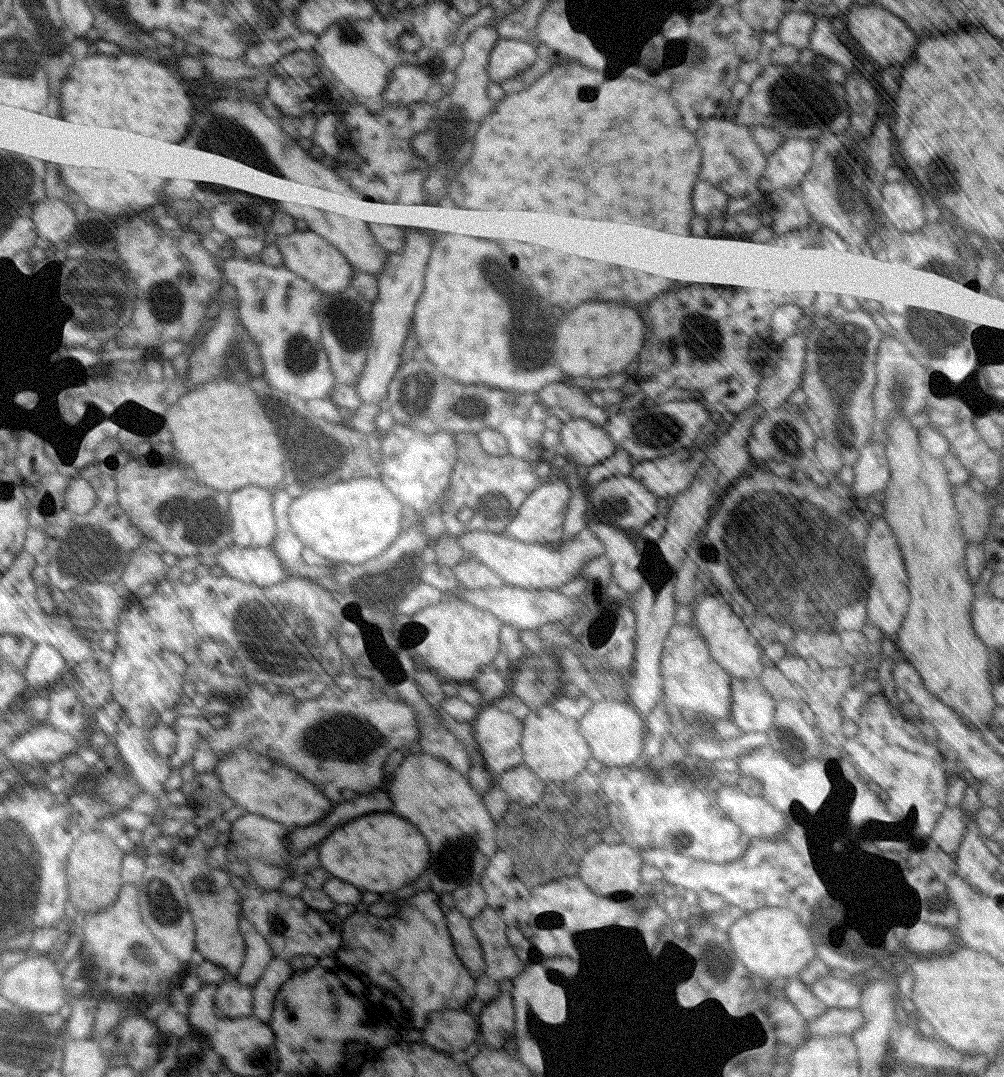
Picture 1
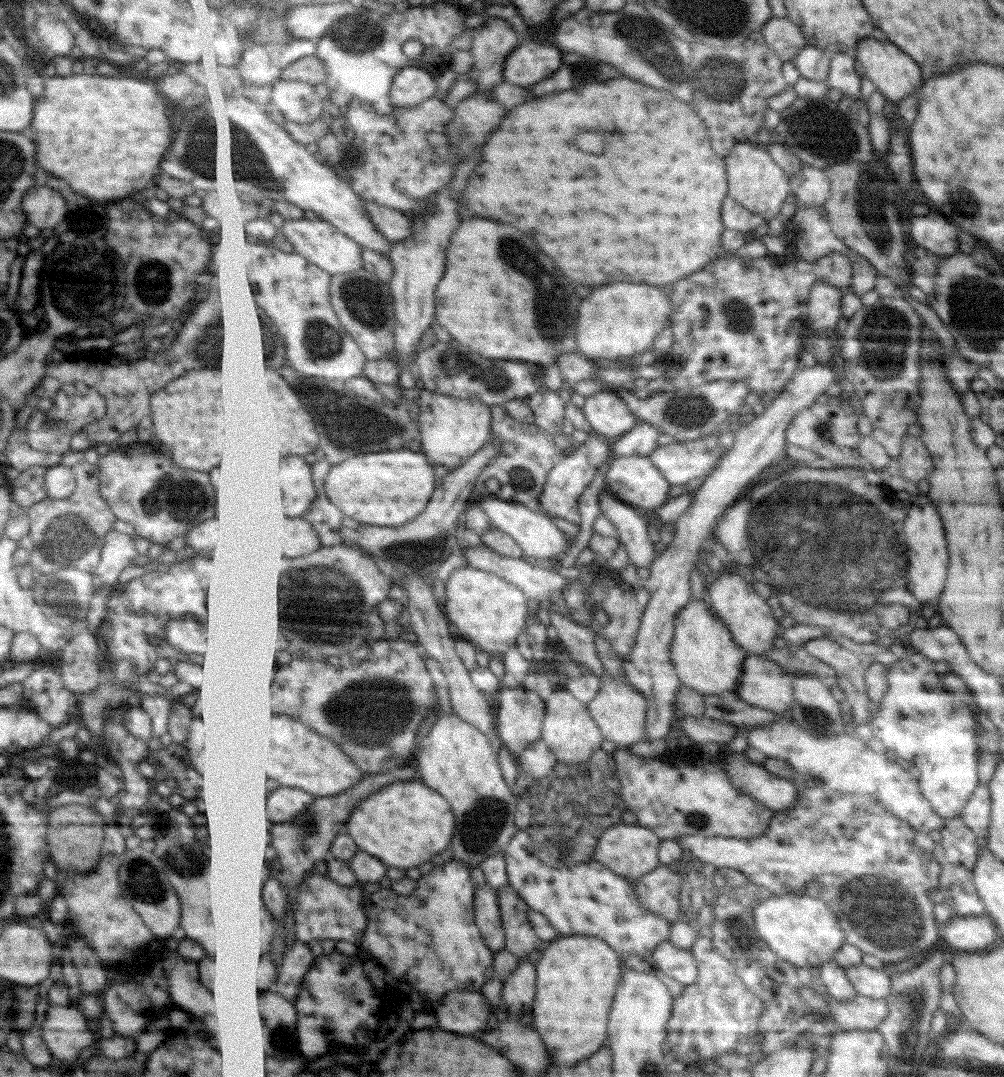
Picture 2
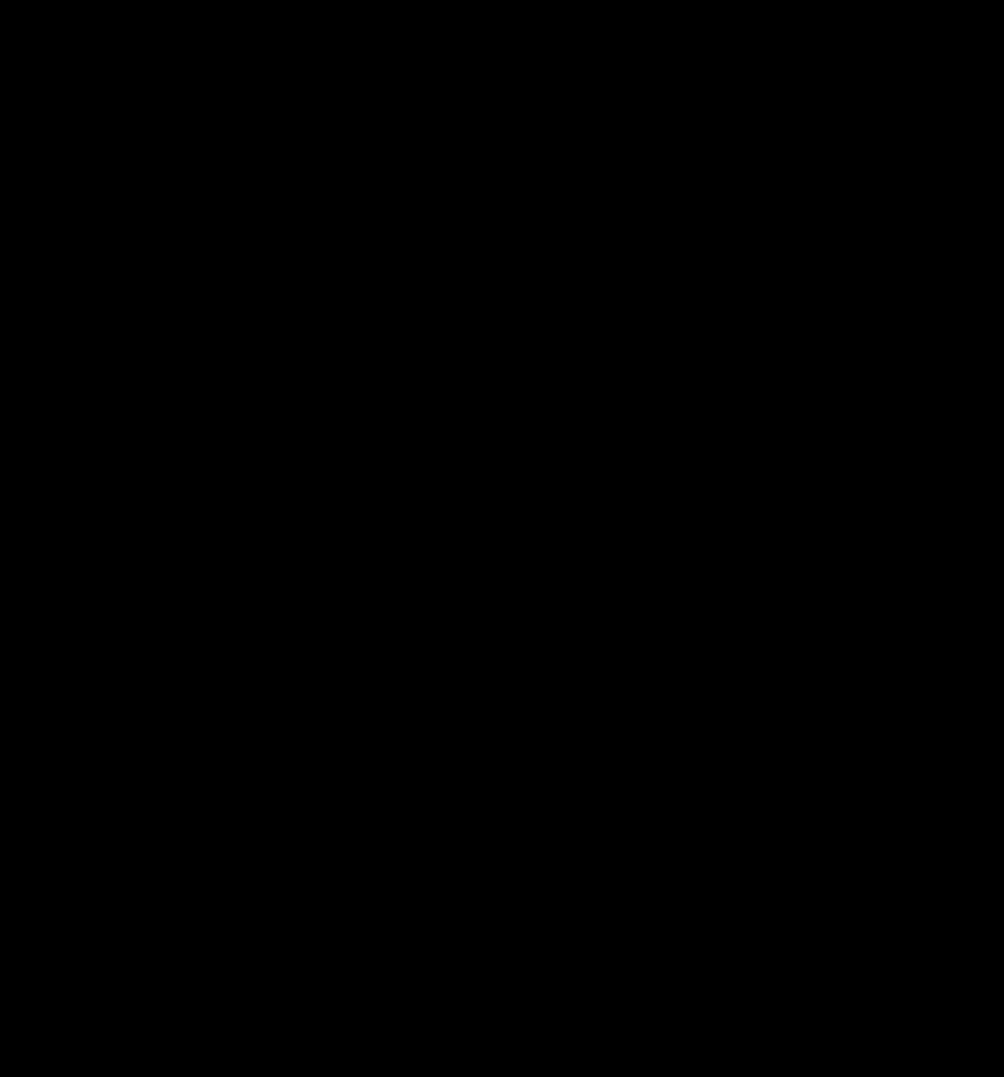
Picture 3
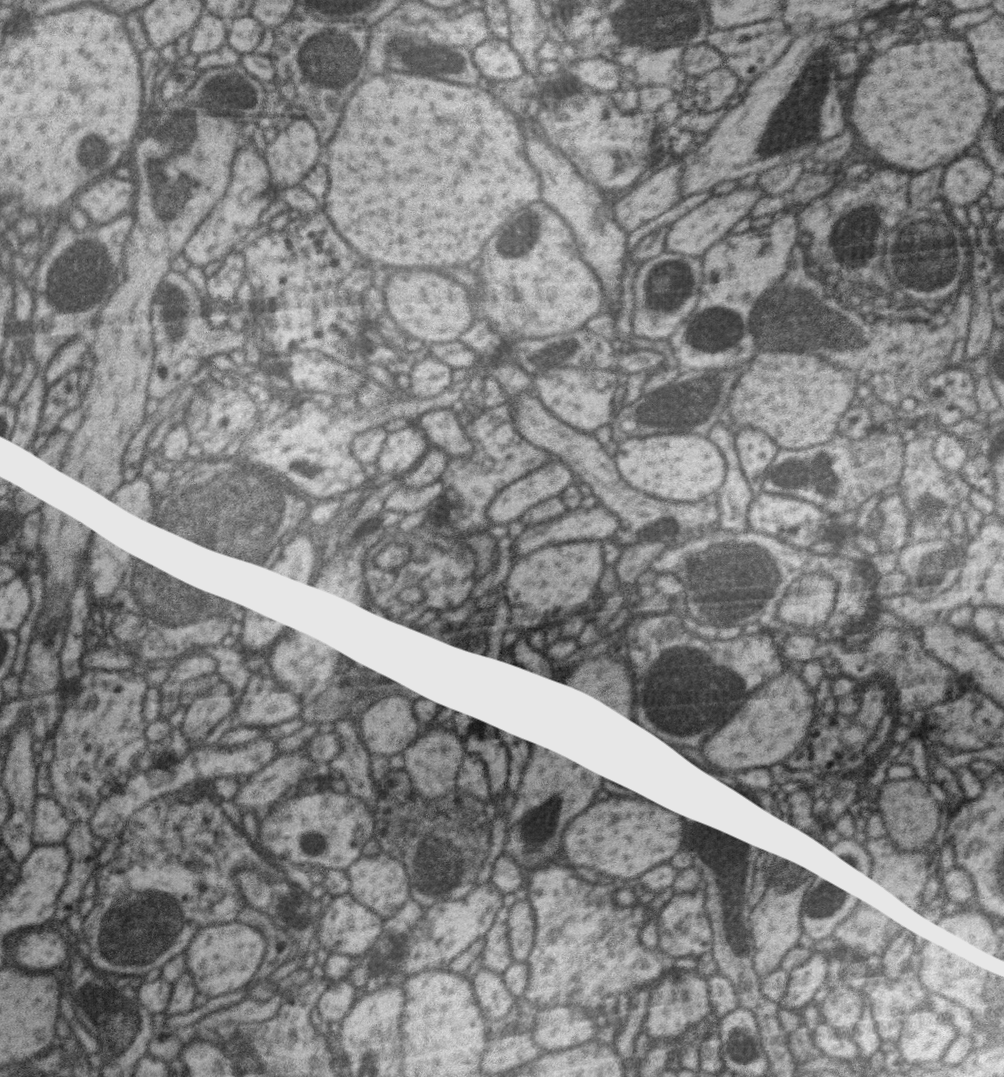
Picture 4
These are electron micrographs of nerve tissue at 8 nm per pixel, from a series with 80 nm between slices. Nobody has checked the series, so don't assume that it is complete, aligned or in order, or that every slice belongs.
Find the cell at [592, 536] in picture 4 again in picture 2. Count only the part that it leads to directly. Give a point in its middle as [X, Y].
[537, 583]

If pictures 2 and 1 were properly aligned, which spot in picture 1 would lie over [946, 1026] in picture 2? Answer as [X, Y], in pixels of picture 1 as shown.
[912, 1033]

